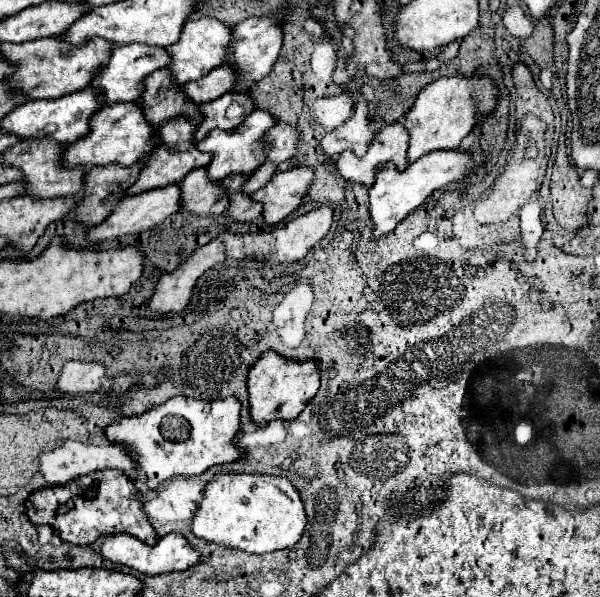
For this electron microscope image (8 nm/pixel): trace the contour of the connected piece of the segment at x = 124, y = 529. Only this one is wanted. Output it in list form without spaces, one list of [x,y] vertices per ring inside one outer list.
[[[99,470],[93,474],[79,476],[61,486],[47,486],[31,494],[31,510],[27,510],[29,520],[39,524],[49,524],[63,542],[87,546],[107,534],[129,534],[147,544],[157,544],[159,536],[147,516],[143,516],[143,502],[127,474],[121,470]]]

